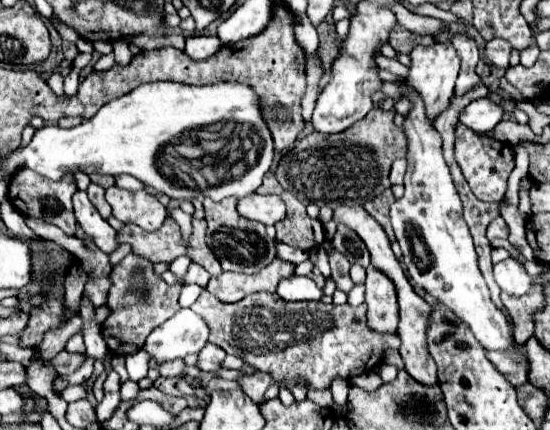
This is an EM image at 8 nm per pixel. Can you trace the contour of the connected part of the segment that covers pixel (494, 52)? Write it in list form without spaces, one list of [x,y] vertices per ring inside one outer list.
[[[494,39],[488,41],[484,47],[484,61],[490,63],[492,67],[498,69],[506,69],[508,67],[508,57],[510,57],[510,45],[506,45],[506,41],[502,39]]]

